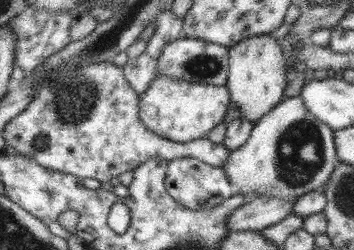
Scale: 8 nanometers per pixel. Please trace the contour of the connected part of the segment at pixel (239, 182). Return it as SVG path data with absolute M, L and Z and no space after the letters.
M290 92L252 125L246 142L230 151L230 156L222 163L221 169L230 185L236 187L238 195L246 198L264 196L286 198L321 190L338 161L333 143L333 130L316 120L314 115L306 110L302 99Z

